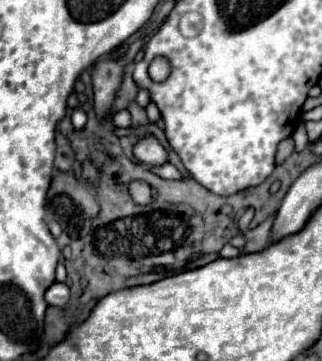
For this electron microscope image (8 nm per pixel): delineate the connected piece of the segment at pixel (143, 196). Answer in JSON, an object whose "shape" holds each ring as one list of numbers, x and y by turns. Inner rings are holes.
{"shape":[[133,181,131,183,131,197,141,203,141,205,147,205,151,203,151,187,143,181]]}

